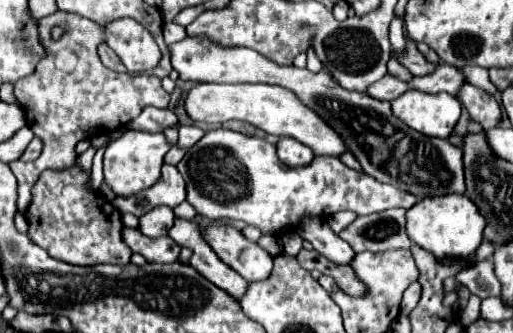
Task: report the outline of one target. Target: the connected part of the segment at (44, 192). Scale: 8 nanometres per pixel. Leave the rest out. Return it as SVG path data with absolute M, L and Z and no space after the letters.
M79 167L67 171L47 171L41 175L33 189L33 201L27 209L29 237L45 249L53 259L71 265L127 265L131 259L131 249L123 245L121 239L121 215L119 211L101 195L87 189L89 175Z

